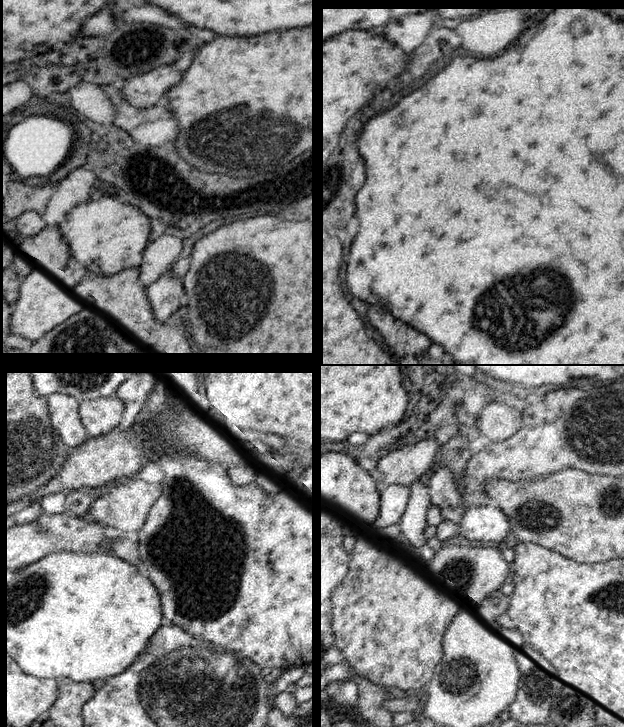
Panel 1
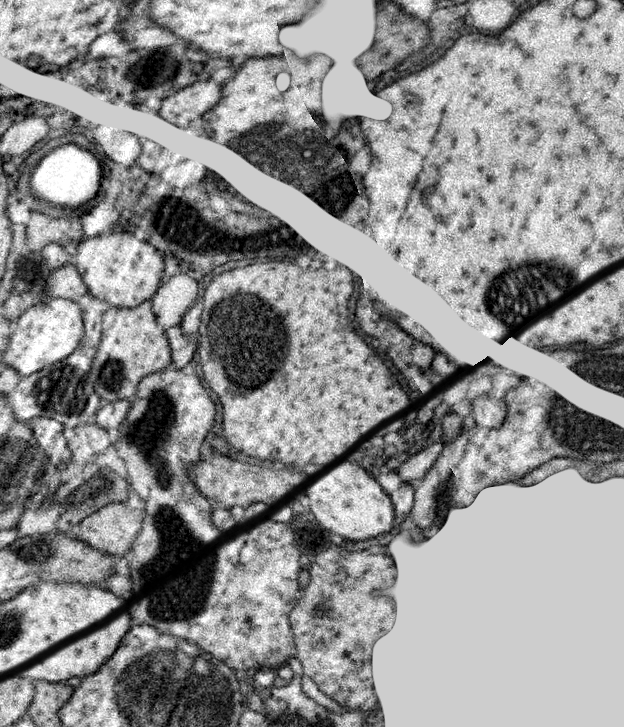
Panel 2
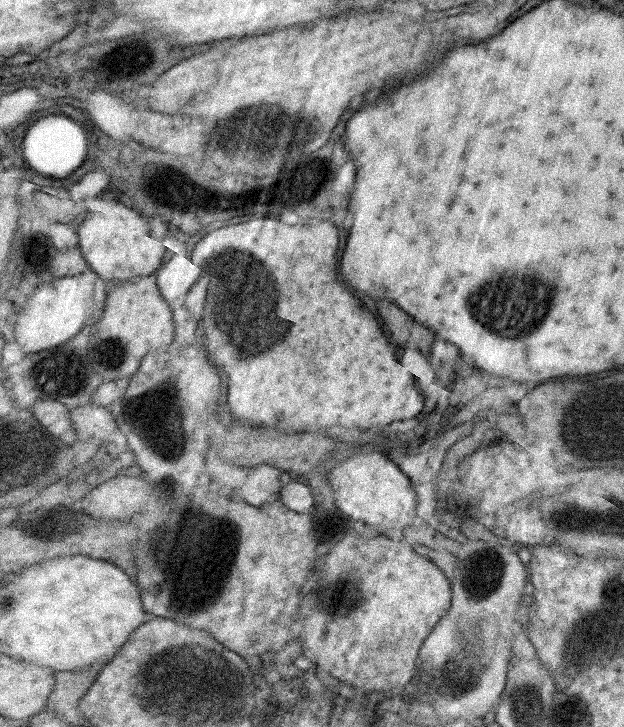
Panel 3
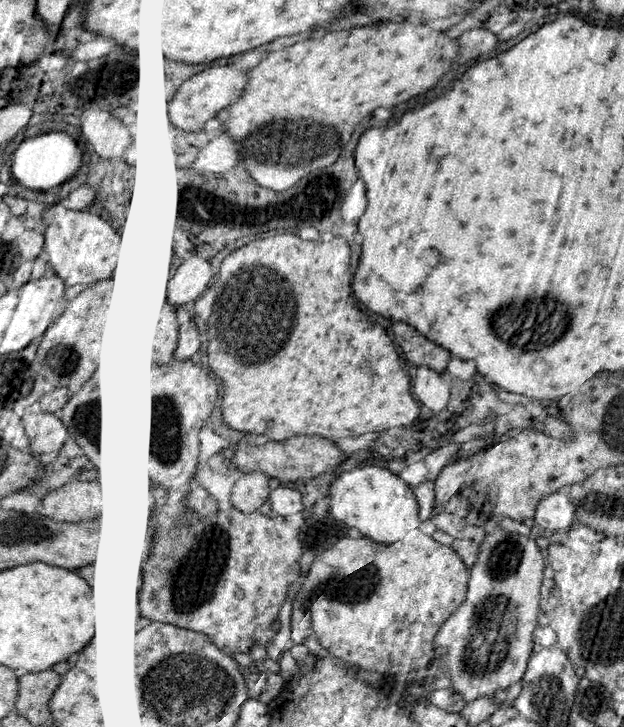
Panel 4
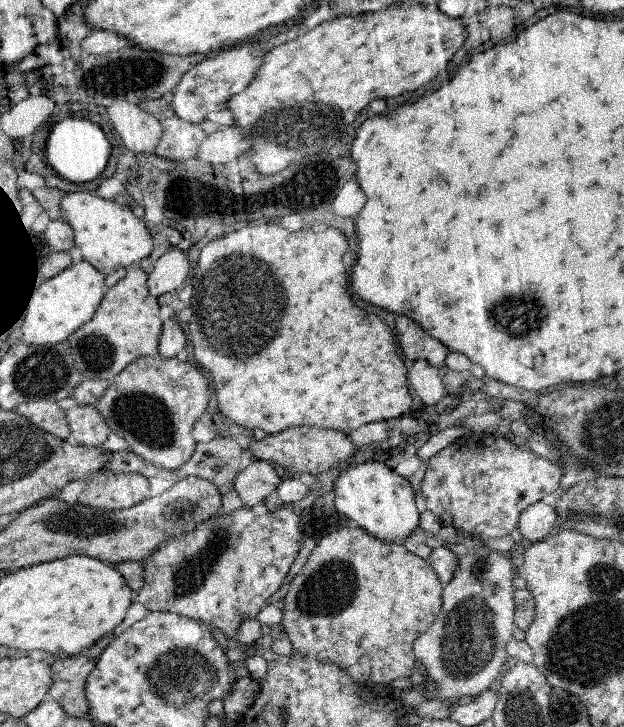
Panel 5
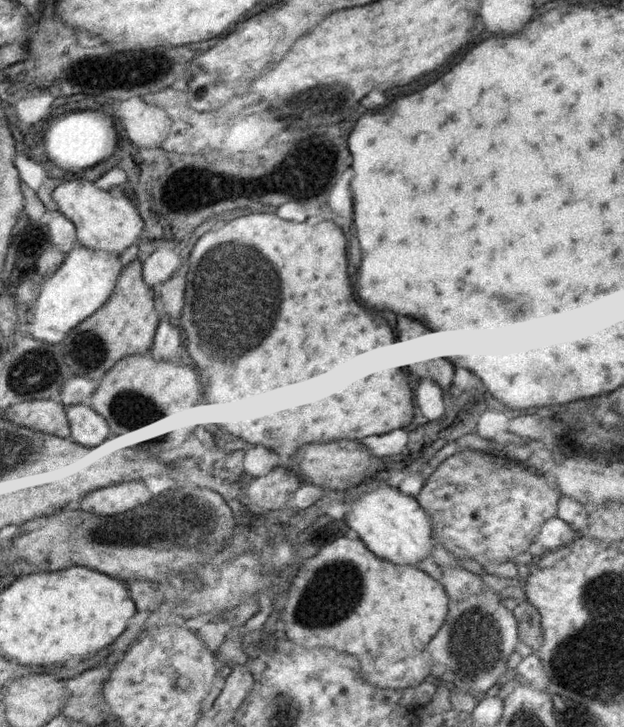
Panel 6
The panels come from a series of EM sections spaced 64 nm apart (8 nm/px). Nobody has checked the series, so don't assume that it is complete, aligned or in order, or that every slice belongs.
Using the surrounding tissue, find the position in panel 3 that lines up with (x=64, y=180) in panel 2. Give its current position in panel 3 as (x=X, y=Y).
(x=51, y=150)

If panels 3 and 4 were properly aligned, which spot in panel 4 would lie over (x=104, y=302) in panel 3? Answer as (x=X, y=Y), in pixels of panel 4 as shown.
(x=64, y=307)

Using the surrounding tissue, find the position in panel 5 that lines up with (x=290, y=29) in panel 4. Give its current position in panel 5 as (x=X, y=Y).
(x=289, y=18)

